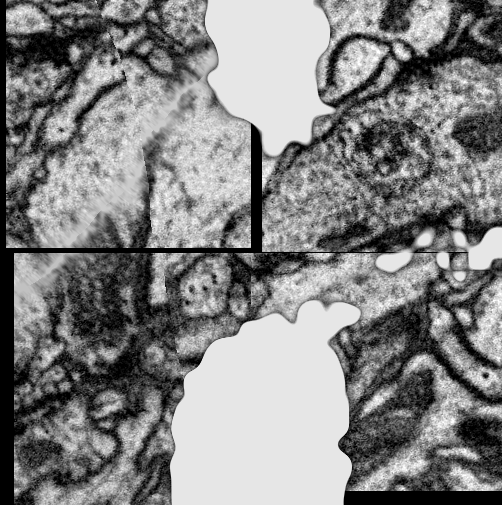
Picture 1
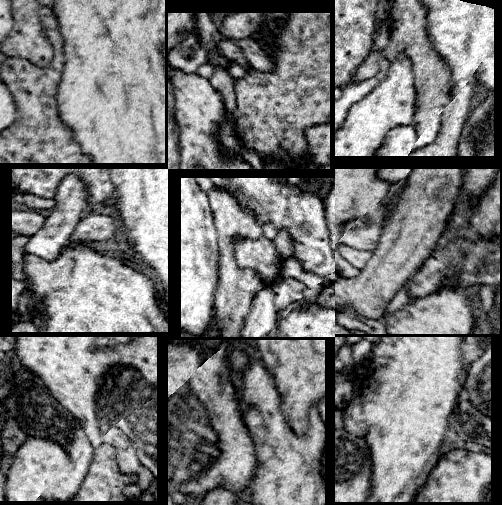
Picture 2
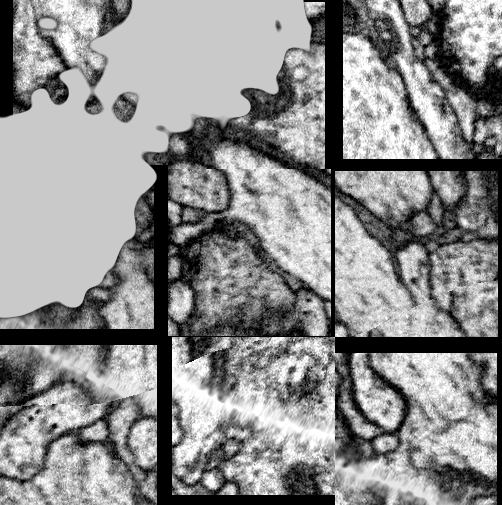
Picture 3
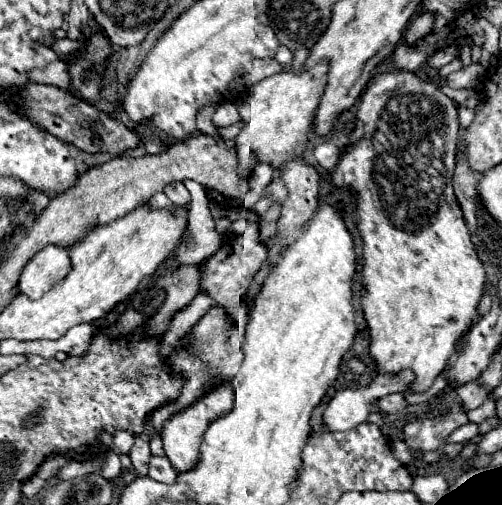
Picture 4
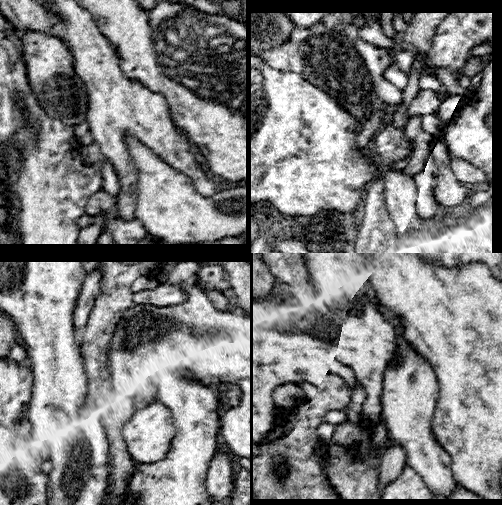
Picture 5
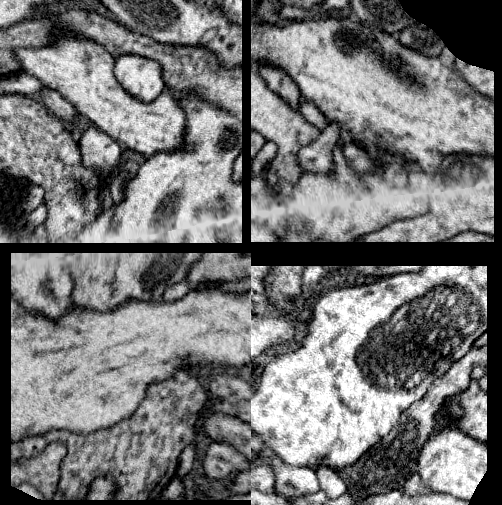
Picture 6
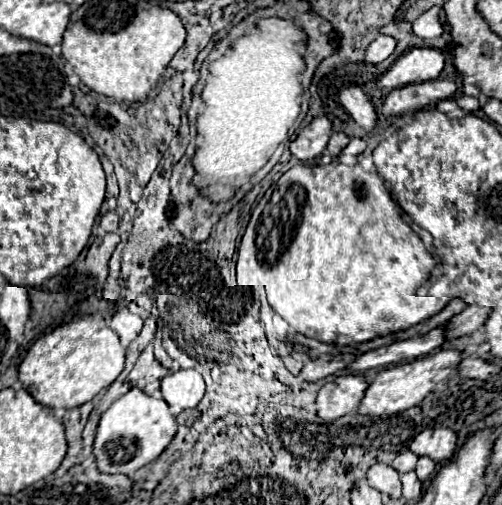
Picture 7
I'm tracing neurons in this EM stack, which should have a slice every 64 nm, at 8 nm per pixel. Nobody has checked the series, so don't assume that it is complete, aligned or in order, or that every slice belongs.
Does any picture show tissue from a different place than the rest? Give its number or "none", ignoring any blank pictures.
7

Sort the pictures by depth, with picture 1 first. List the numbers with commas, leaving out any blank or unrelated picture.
1, 3, 4, 2, 6, 5

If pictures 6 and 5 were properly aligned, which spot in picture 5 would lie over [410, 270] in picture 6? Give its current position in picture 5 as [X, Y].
[162, 109]

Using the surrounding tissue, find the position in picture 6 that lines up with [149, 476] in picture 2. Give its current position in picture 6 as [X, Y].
[470, 351]

